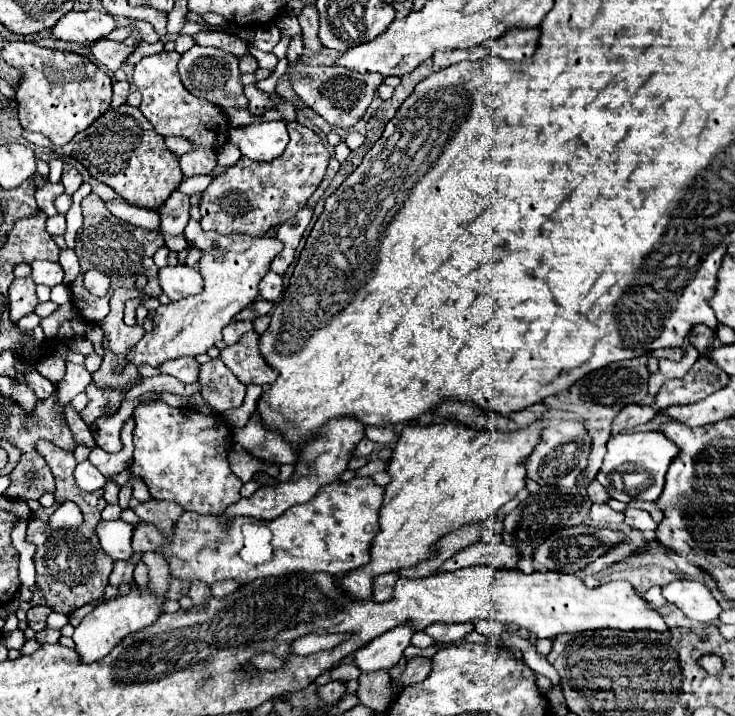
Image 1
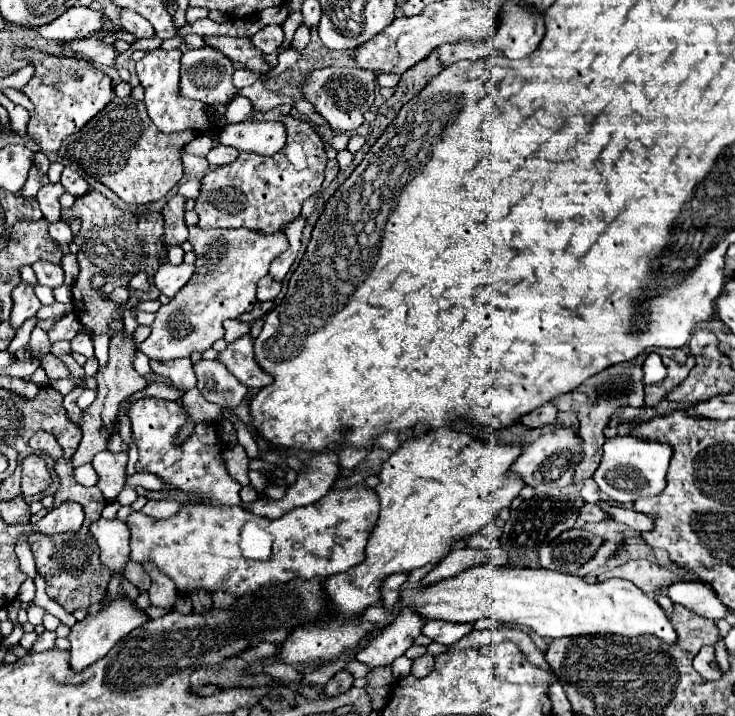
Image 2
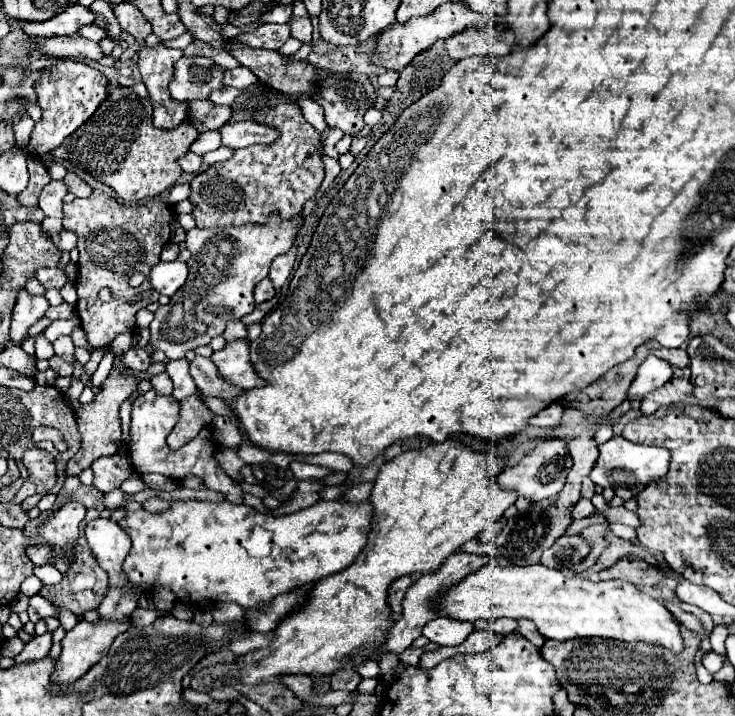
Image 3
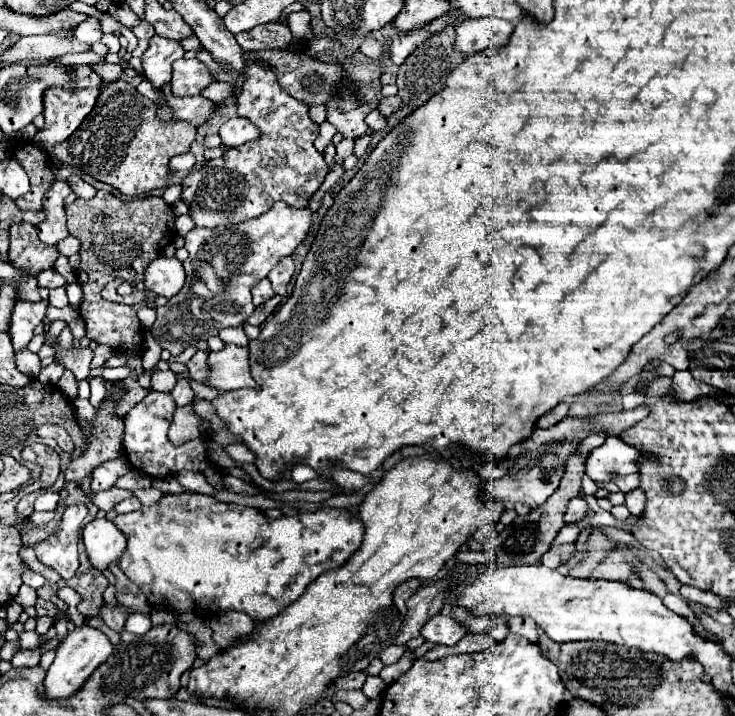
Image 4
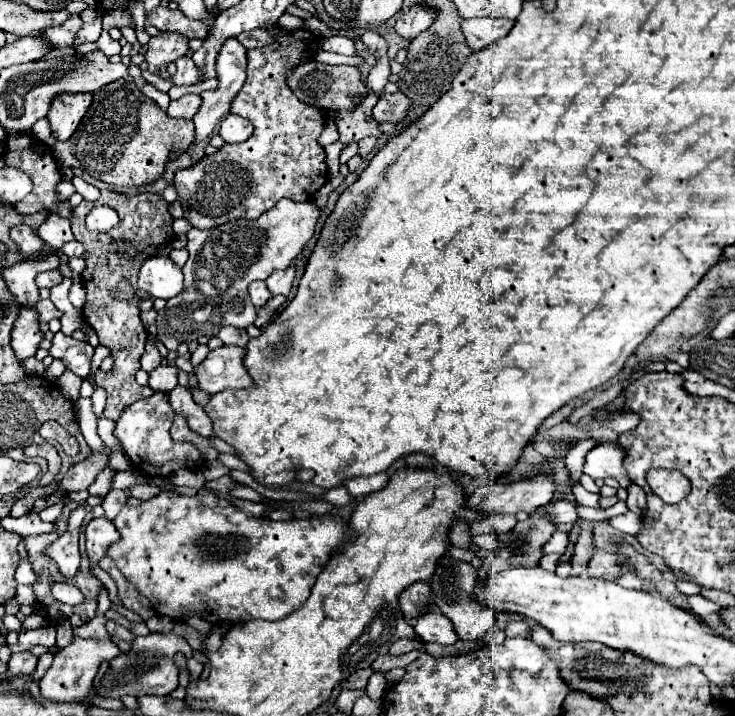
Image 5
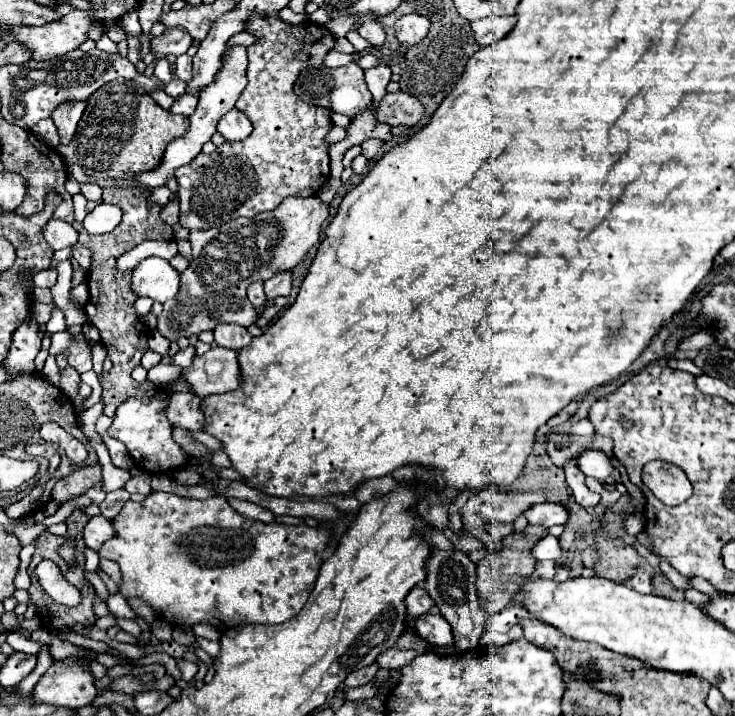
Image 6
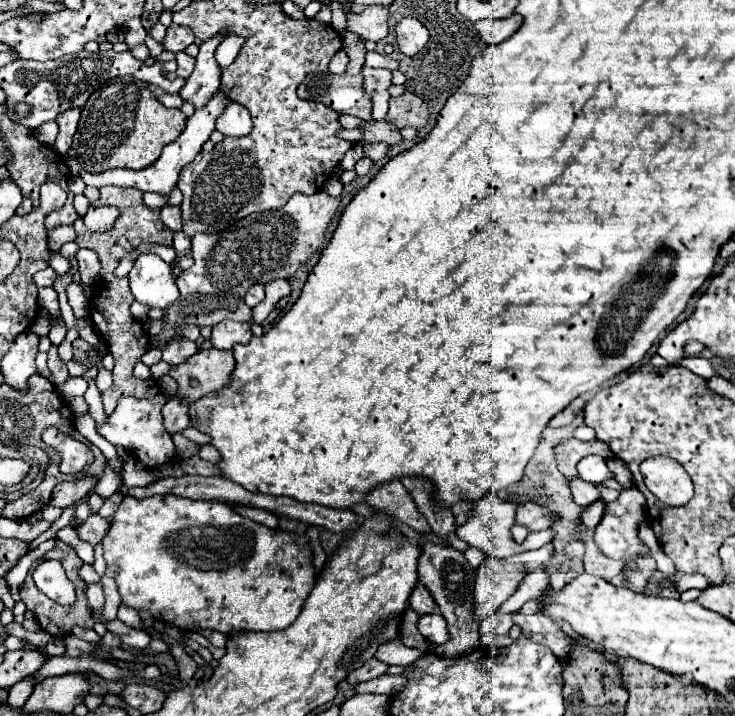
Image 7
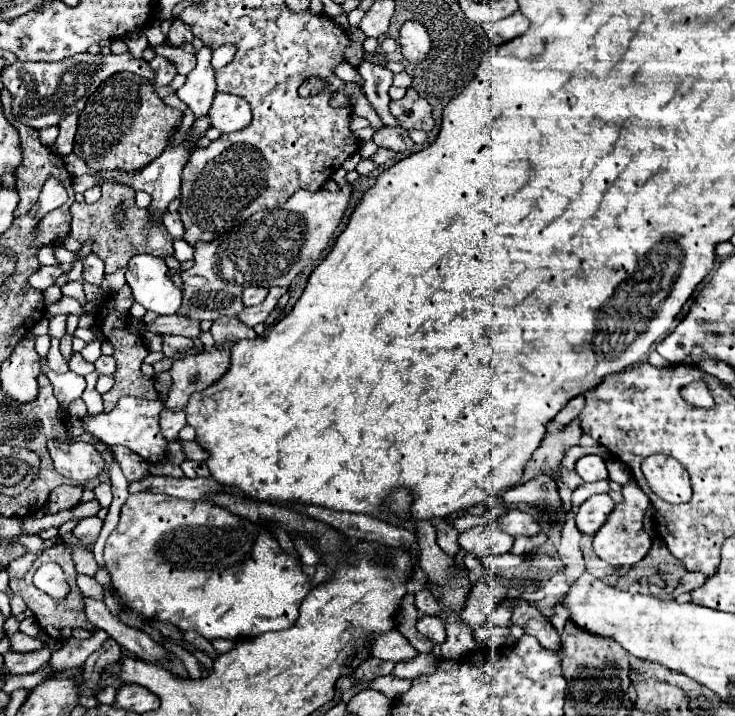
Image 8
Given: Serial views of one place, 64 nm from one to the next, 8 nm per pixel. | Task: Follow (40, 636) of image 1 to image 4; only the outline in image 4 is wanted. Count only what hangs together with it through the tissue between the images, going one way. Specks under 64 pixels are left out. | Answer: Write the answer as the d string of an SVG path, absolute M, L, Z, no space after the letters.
M20 650L12 658L14 668L34 668L34 664L40 662L40 650Z

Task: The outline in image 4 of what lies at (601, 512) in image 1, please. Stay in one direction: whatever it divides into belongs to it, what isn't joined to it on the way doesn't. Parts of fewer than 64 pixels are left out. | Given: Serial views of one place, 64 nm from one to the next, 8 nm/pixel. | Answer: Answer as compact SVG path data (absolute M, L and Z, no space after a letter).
M572 498L572 500L566 504L564 520L566 520L566 522L578 522L586 512L588 512L586 502L584 502L582 498Z

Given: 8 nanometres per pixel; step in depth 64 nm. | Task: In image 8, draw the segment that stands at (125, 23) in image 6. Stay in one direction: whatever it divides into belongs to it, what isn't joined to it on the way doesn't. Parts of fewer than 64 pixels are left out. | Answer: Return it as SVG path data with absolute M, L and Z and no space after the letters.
M136 32L136 36L128 36L126 44L128 44L128 48L130 48L130 54L132 54L134 58L142 60L142 52L148 48L146 36L144 36L142 32Z

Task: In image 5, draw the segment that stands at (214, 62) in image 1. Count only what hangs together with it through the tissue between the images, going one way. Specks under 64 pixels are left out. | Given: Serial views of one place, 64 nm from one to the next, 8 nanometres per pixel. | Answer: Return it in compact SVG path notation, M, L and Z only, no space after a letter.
M182 56L180 60L176 60L176 74L172 76L174 84L196 84L200 82L200 72L194 66L190 56Z

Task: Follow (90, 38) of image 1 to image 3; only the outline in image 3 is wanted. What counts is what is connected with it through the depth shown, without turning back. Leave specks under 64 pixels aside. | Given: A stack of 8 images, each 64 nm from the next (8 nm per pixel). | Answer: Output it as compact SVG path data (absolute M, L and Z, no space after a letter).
M76 4L66 8L60 16L54 16L52 20L46 20L46 22L20 20L20 28L34 38L36 36L72 36L78 32L80 26L92 24L92 22L94 22L94 14L88 8Z

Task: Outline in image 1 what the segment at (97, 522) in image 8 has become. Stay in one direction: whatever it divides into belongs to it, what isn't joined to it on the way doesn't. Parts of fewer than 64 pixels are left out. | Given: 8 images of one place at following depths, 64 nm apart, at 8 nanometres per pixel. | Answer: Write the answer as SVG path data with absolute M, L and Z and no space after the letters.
M100 520L96 526L96 534L100 538L100 546L106 556L110 556L114 562L116 560L128 560L134 552L130 546L132 538L132 524L124 520Z

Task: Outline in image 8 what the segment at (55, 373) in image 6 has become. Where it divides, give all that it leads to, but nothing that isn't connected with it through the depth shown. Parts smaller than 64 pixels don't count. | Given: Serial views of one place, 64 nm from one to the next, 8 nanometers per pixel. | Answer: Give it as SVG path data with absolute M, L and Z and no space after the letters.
M51 338L51 346L46 356L47 365L56 373L62 374L69 371L69 366L59 350L60 342L56 338Z

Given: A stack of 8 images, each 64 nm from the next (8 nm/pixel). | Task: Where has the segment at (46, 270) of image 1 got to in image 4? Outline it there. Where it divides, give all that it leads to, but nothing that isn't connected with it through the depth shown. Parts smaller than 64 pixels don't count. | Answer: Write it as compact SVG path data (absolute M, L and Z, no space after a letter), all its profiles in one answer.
M54 268L42 270L38 274L38 286L42 286L42 288L58 288L58 286L64 286L64 284L66 284L64 276L60 276Z

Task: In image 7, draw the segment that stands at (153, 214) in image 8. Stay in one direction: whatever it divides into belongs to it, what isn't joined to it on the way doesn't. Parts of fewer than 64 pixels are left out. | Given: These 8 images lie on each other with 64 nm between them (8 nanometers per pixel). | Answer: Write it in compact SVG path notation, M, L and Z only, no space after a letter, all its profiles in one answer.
M218 92L214 98L212 98L212 104L208 104L208 108L202 108L202 110L196 110L192 118L188 118L186 122L186 128L184 132L164 148L164 152L160 154L160 160L156 160L156 164L150 164L148 168L144 170L106 170L106 172L100 172L100 174L88 174L86 170L80 172L82 180L88 184L88 186L96 186L96 188L102 188L104 184L114 184L114 186L132 186L132 188L138 188L142 192L156 192L156 194L162 194L162 196L170 196L170 192L176 188L178 184L178 178L180 178L180 172L186 164L192 162L192 158L200 152L202 144L208 140L208 136L212 134L214 130L214 120L216 116L224 110L224 104L228 102L228 96Z

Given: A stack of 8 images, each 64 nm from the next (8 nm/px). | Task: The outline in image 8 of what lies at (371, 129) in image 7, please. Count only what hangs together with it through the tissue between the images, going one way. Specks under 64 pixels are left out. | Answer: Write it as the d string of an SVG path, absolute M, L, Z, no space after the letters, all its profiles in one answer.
M382 128L374 134L372 138L376 142L378 148L388 148L394 152L406 152L406 150L414 150L414 142L408 136L406 128Z

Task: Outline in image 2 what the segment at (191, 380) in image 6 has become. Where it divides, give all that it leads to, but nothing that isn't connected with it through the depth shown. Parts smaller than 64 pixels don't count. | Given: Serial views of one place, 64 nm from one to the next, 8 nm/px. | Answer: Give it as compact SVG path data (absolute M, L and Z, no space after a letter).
M242 336L236 342L230 342L224 352L218 354L218 362L222 362L228 372L246 388L260 390L272 384L272 376L266 374L254 360L254 340L250 336Z

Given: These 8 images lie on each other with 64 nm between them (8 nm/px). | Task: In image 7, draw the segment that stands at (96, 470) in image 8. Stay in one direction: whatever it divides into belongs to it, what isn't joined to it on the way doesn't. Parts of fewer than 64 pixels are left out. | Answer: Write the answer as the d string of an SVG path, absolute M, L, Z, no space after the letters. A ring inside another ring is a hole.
M48 428L42 434L42 440L48 448L56 450L60 455L59 469L64 474L72 476L83 474L85 467L94 461L92 450L84 442L74 440L72 436L66 436L56 428ZM61 465L66 466L61 467Z

